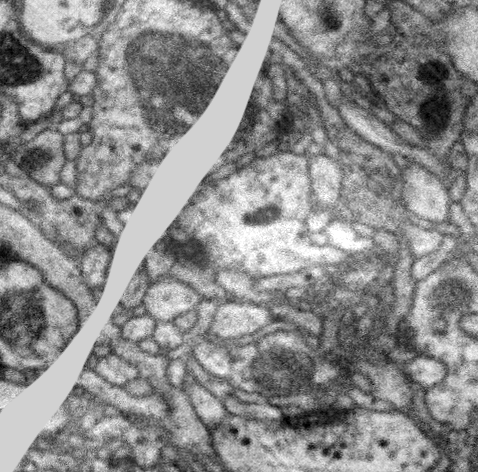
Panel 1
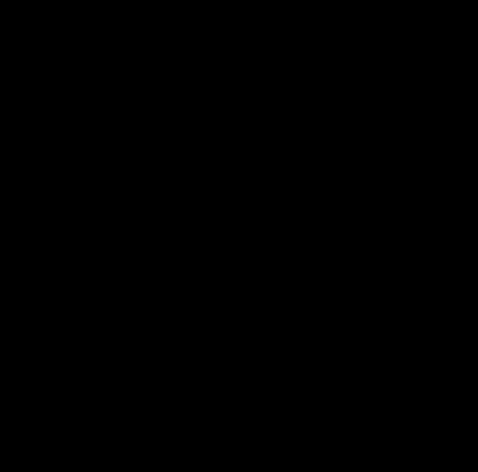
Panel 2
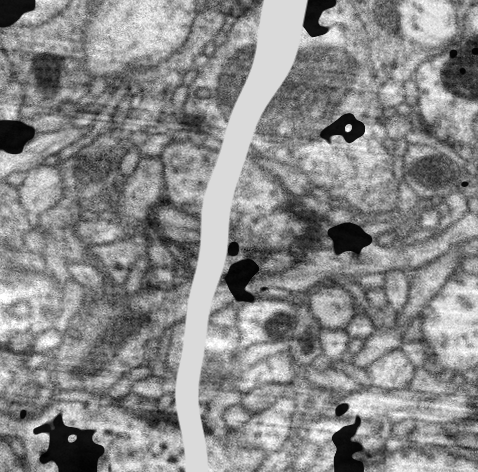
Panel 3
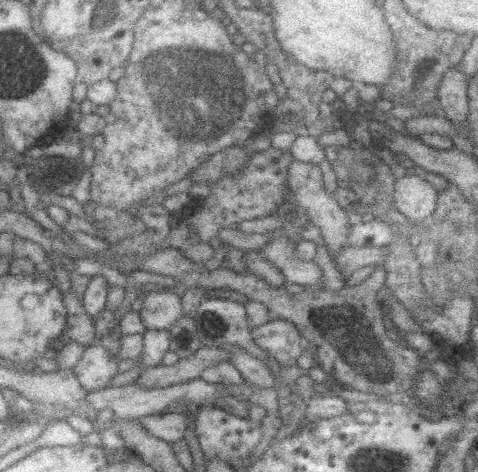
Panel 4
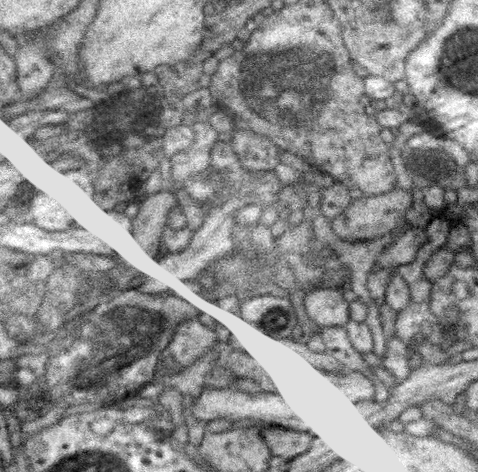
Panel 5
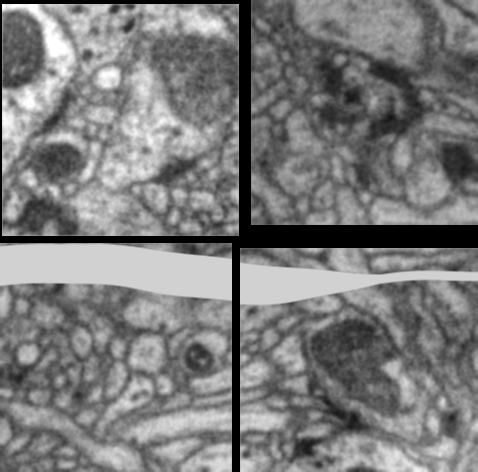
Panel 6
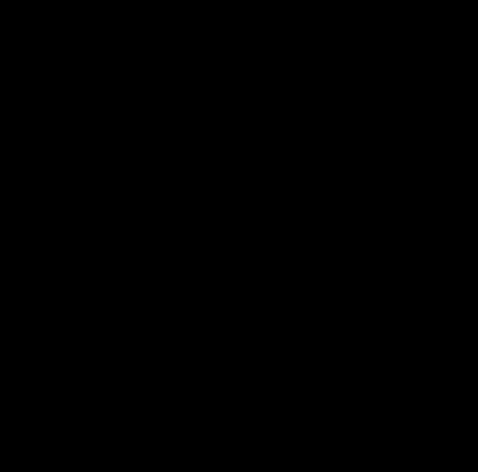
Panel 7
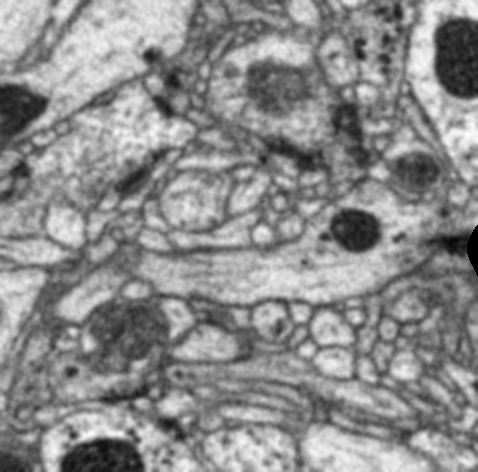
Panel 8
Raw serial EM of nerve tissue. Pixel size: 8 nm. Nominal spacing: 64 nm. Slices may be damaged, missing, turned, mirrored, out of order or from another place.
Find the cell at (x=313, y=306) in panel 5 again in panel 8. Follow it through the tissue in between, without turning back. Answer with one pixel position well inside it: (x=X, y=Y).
(x=330, y=329)

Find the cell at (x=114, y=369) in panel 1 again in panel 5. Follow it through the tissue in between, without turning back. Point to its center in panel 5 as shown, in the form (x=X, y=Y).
(x=398, y=361)

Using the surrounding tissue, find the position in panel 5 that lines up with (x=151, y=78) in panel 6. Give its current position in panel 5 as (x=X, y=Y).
(x=332, y=88)

